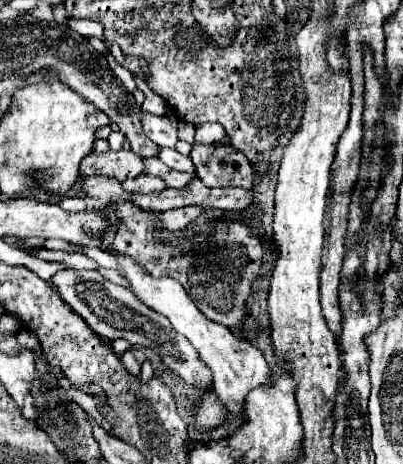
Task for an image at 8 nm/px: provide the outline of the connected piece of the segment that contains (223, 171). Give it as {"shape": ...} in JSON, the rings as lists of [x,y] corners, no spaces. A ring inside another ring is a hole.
{"shape":[[[195,142],[189,156],[195,164],[195,174],[209,188],[213,186],[251,188],[255,184],[255,174],[251,170],[249,160],[241,150],[233,148],[231,144],[207,146]]]}

